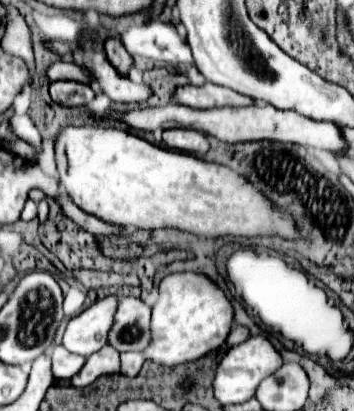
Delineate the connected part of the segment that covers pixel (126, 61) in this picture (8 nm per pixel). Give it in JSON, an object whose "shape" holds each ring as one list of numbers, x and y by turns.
{"shape":[[108,39,106,41,106,57,120,75,128,77,128,71,132,67,132,57,118,39]]}

